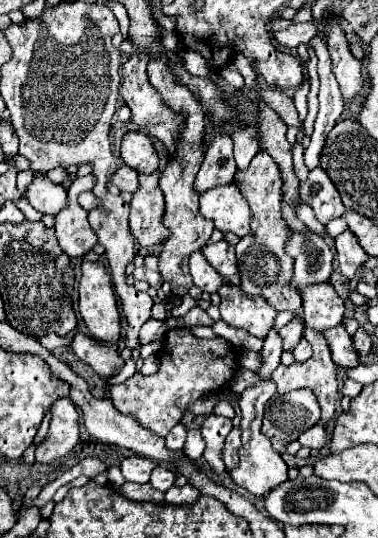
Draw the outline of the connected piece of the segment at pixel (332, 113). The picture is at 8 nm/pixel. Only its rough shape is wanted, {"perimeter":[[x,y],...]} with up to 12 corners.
{"perimeter":[[325,21],[309,47],[319,59],[319,113],[305,149],[309,169],[319,165],[325,137],[343,113],[343,95],[331,73]]}

